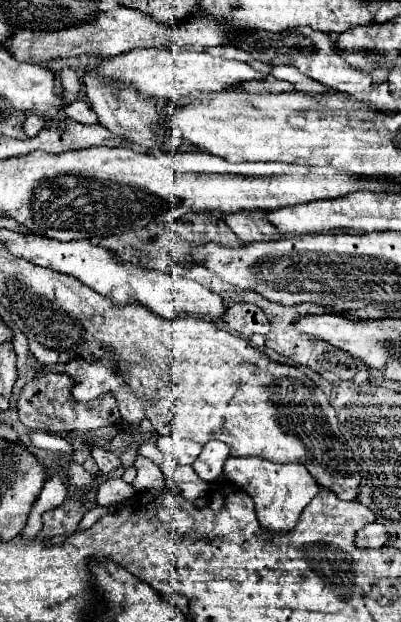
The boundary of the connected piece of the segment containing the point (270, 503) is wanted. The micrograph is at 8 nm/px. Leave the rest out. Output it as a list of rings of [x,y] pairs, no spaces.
[[[230,457],[224,465],[224,475],[252,497],[256,505],[258,523],[270,533],[288,533],[298,523],[302,509],[320,493],[318,483],[310,479],[310,473],[300,463],[270,463],[254,457]]]

